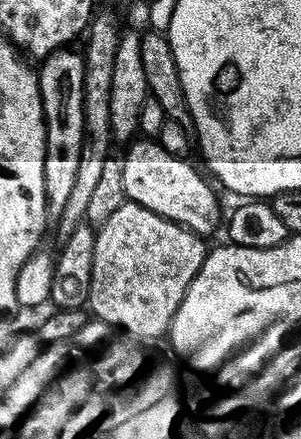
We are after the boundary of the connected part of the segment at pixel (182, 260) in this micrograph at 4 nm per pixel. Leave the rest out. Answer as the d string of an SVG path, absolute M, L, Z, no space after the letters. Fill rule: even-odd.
M125 201L122 208L118 208L118 212L110 215L110 220L106 220L106 224L102 224L96 230L96 243L94 244L94 268L92 269L92 279L90 280L90 296L88 297L87 309L90 311L93 319L105 322L117 331L123 332L125 335L131 336L137 340L152 340L148 338L163 339L168 333L170 324L174 320L174 312L178 312L178 304L182 304L182 300L186 296L186 292L190 288L190 284L194 280L194 276L202 268L204 256L206 253L205 239L201 235L195 234L193 230L188 230L185 226L180 226L177 222L166 220L162 216L158 216L154 212L150 212L150 208L142 208L142 204L137 202Z

